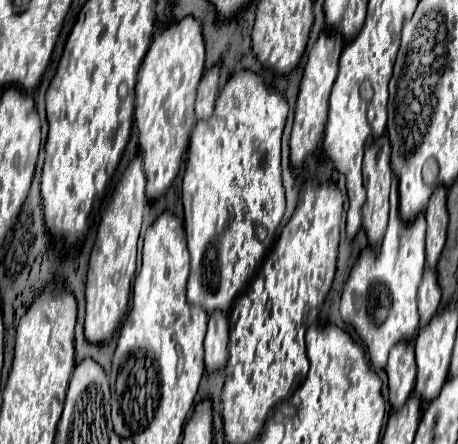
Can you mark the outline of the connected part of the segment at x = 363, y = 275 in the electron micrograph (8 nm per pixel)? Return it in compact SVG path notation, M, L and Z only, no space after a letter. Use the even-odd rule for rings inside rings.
M396 186L392 192L392 206L390 206L390 222L388 232L382 242L380 256L372 256L368 260L366 250L362 252L360 260L354 264L350 278L344 286L340 314L342 320L350 322L356 332L360 334L368 356L374 368L384 368L388 362L388 352L400 340L414 340L418 332L418 286L422 282L422 272L426 264L424 256L424 232L426 220L424 214L416 218L412 224L404 224L398 216L398 194Z

